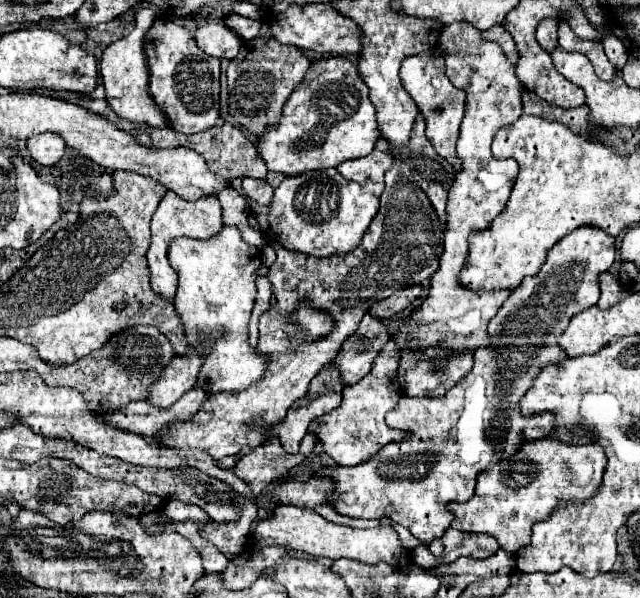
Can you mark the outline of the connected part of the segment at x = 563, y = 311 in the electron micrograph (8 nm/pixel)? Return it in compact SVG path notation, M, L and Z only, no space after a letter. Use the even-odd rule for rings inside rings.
M576 228L570 236L564 236L558 244L554 244L554 248L550 248L548 252L548 260L544 262L540 274L536 276L528 276L522 280L522 284L510 294L510 298L502 304L502 308L498 310L498 314L490 320L488 324L488 338L490 338L490 346L484 346L484 348L476 348L476 354L474 354L474 366L470 370L470 374L460 380L456 386L452 386L444 396L438 396L438 398L408 398L404 396L398 404L398 408L394 408L394 412L390 412L386 416L386 422L392 426L392 428L402 428L402 430L410 430L412 436L406 438L404 442L396 442L396 444L388 444L378 456L374 456L374 460L366 462L366 464L358 464L354 468L336 468L336 470L322 470L322 474L328 474L334 478L336 482L336 512L338 514L344 514L344 516L352 516L352 518L390 518L394 522L400 522L404 528L408 528L418 540L422 542L428 542L428 540L436 540L444 534L446 528L450 528L452 520L454 520L454 514L450 510L446 510L446 504L450 502L466 502L474 496L474 486L476 486L476 476L488 468L492 468L496 462L500 460L506 460L510 456L514 456L518 452L518 448L522 448L526 442L530 440L536 440L536 438L546 438L552 430L554 430L554 420L556 420L556 414L554 412L540 412L540 414L532 414L532 416L522 416L522 410L520 410L520 400L524 398L524 394L528 392L528 388L532 386L534 378L540 374L542 368L546 368L548 364L558 364L560 360L566 358L566 352L564 348L558 344L558 338L560 334L566 330L568 322L572 320L574 314L594 306L600 298L600 288L598 288L598 276L602 272L606 272L612 262L614 262L614 256L616 256L616 240L612 236L608 236L606 232L602 232L600 228Z

